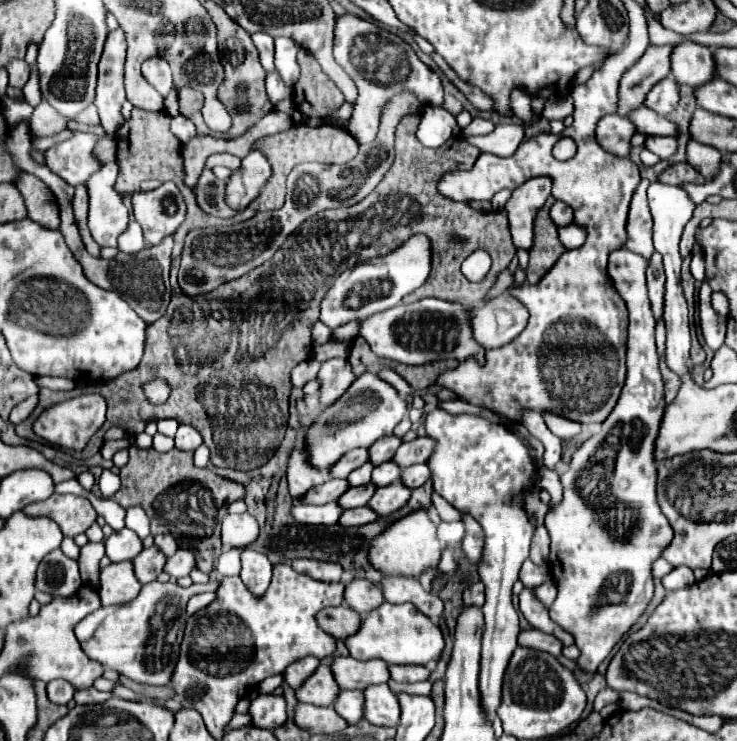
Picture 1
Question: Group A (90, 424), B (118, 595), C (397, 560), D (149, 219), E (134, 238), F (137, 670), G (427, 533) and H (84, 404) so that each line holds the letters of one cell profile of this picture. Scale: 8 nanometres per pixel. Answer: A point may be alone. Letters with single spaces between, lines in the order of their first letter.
A H
B
C G
D
E
F

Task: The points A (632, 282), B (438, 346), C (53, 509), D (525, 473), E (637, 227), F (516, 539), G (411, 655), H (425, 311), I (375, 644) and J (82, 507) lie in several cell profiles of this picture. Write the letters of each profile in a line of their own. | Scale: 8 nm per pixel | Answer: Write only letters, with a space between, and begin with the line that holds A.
A
B H
C J
D F
E
G I

